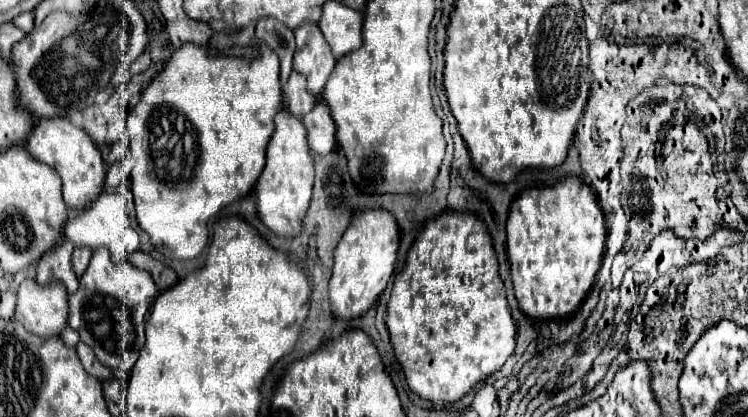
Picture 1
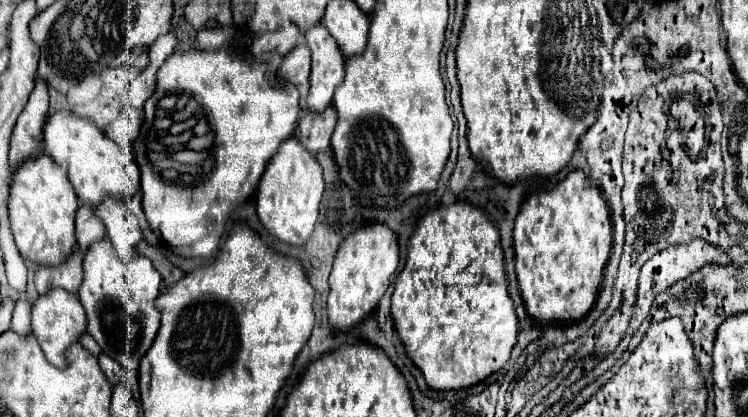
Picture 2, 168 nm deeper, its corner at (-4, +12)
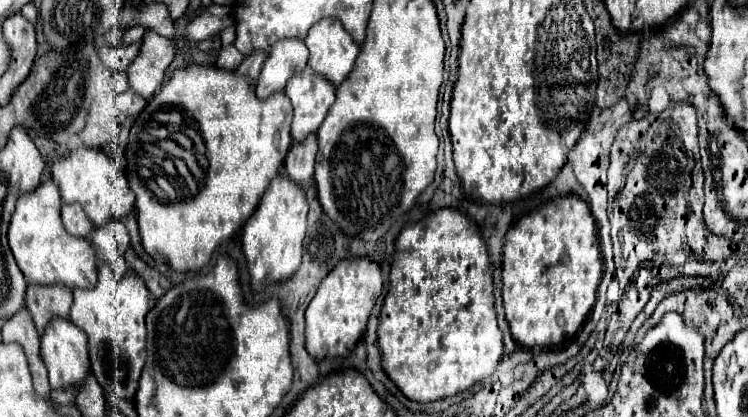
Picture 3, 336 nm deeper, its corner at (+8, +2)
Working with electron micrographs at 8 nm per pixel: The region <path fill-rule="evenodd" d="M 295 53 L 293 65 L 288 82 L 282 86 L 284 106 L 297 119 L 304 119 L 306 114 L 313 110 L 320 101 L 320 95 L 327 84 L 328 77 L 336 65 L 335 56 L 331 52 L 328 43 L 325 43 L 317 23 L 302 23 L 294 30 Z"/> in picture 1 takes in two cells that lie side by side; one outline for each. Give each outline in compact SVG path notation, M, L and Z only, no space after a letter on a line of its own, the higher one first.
M302 23L294 30L293 71L307 77L308 91L321 95L336 65L335 56L325 43L317 23Z
M291 72L288 82L282 86L284 106L297 119L304 119L320 101L319 95L312 95L308 91L307 77L303 74Z

